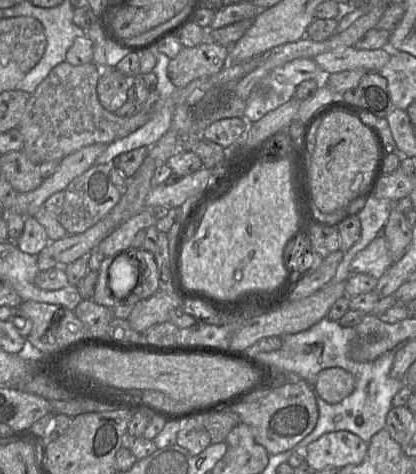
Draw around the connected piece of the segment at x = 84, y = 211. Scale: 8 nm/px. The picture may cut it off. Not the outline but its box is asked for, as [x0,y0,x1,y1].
[58,165,121,235]

